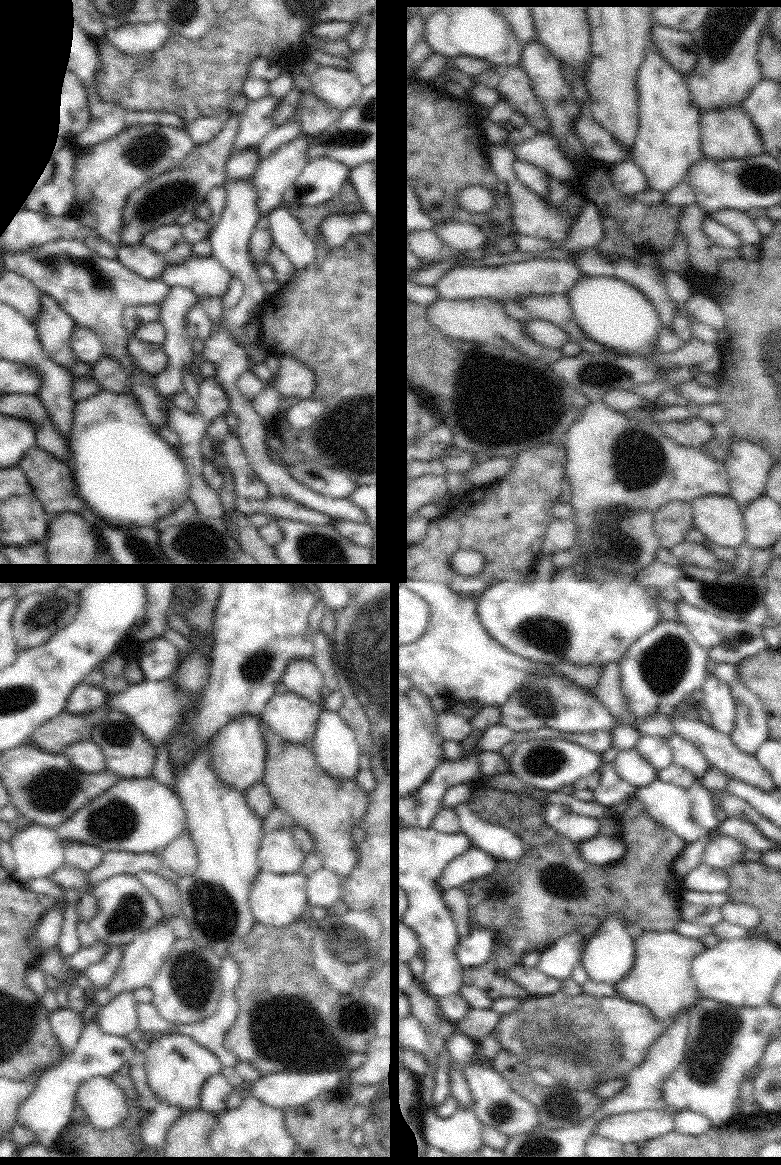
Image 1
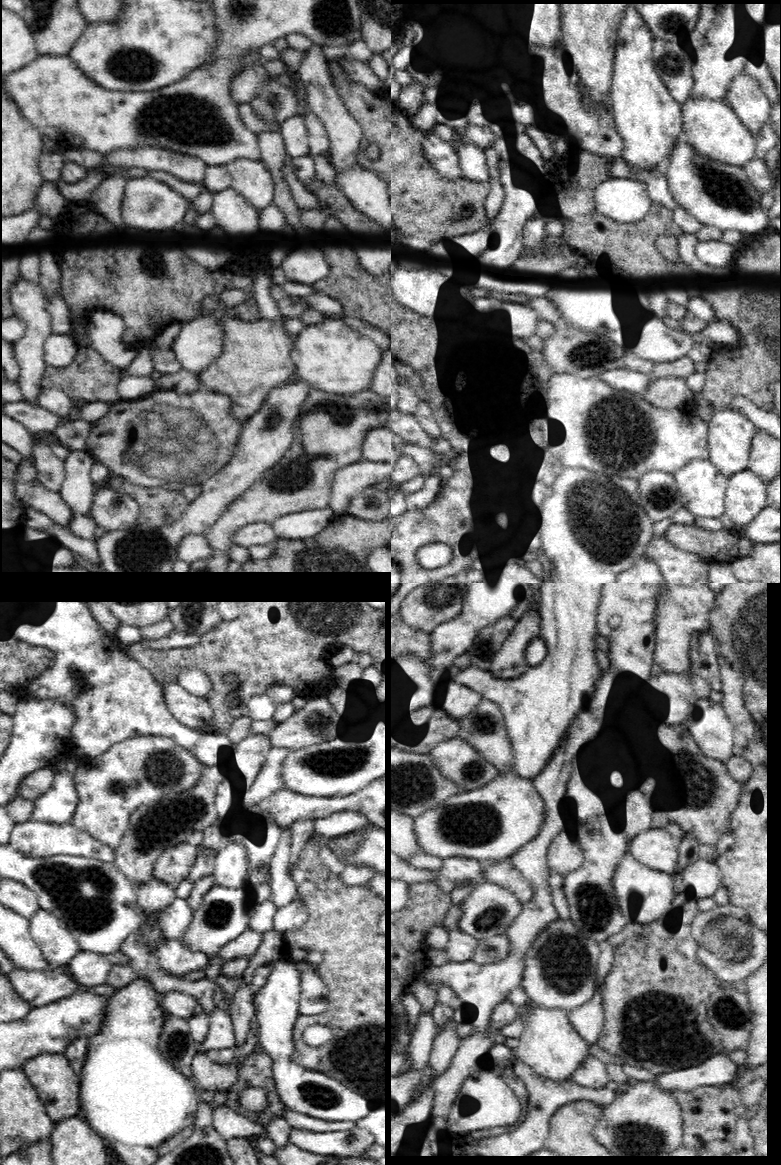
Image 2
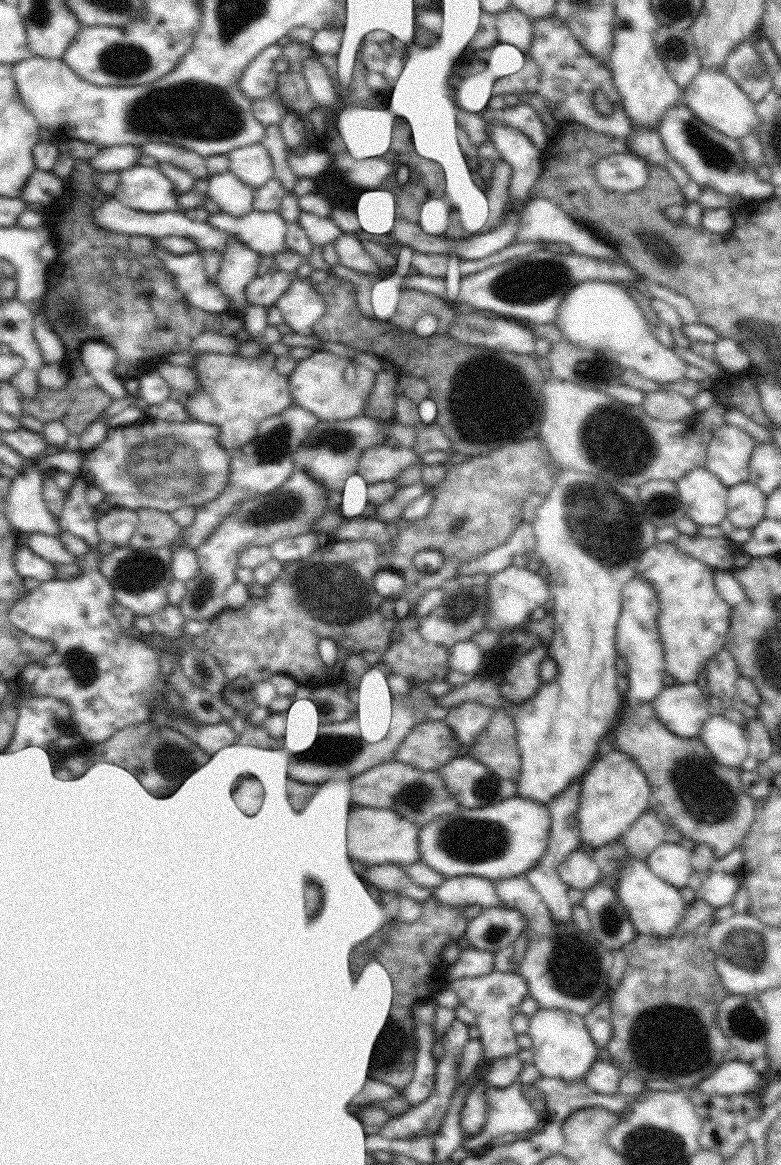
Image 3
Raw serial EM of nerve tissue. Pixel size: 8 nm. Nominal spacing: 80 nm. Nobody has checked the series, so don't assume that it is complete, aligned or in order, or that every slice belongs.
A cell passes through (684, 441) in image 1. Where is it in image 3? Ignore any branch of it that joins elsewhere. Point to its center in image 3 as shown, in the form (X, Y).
(659, 405)

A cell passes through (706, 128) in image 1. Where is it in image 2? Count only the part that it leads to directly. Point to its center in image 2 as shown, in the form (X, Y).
(710, 127)

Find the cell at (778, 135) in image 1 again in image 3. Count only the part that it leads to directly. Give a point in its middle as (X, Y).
(747, 68)

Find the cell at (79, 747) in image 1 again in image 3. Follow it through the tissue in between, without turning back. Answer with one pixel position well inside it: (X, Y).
(471, 784)

